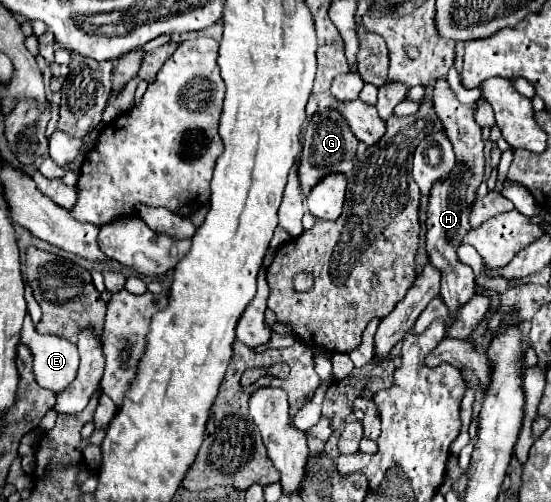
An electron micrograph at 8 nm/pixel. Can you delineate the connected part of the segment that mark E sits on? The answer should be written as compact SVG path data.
M31 316L25 318L21 342L33 354L33 372L41 388L61 392L75 380L79 366L79 352L75 344L61 336L37 334Z

